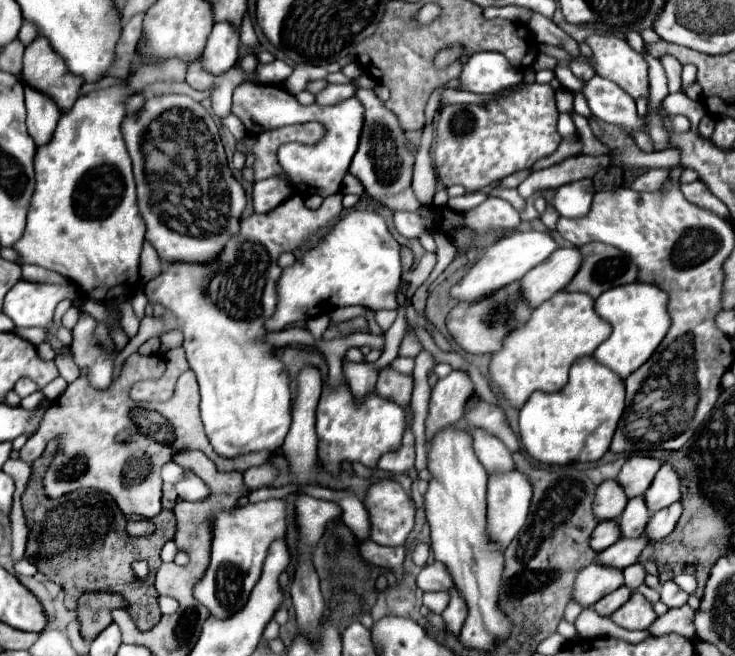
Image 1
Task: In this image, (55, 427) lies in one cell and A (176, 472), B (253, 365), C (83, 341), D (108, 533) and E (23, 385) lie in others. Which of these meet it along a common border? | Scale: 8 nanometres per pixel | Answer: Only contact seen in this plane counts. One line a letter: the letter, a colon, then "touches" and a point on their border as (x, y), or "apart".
A: touches (161, 469)
B: touches (206, 434)
C: touches (93, 387)
D: touches (75, 489)
E: apart

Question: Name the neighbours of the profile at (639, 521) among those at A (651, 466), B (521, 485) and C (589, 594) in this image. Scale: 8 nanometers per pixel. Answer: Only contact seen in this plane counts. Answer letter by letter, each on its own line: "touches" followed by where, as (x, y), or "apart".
A: touches (636, 496)
B: apart
C: apart

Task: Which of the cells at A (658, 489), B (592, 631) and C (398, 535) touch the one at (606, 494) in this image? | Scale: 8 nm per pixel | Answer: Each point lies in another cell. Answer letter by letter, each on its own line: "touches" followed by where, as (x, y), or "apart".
A: apart
B: apart
C: apart

